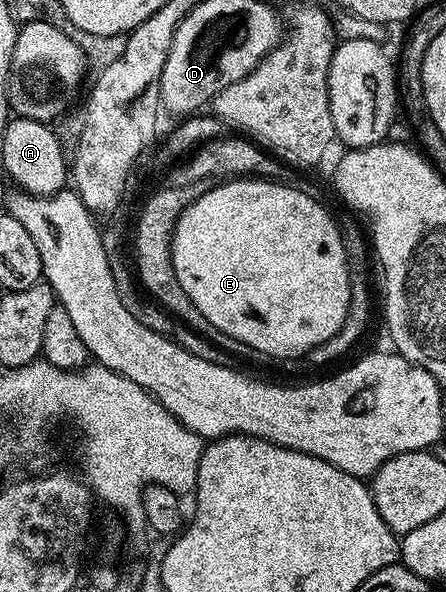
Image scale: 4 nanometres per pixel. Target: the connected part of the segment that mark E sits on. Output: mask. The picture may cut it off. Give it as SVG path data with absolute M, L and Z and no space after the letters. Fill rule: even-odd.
M231 179L217 187L210 188L194 202L187 204L180 214L179 222L172 233L172 264L178 277L178 285L182 285L182 293L190 297L194 309L210 321L214 329L234 337L234 341L242 341L249 352L257 351L260 355L273 355L276 359L296 359L299 355L307 356L315 346L330 340L346 321L350 305L350 277L348 276L348 258L344 252L344 242L340 236L337 220L315 199L307 195L300 187L287 187L281 183L269 183L267 179Z

